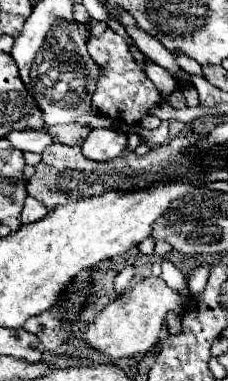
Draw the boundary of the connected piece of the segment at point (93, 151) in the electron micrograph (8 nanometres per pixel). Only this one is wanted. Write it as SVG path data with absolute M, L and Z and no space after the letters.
M96 128L86 136L82 152L90 160L104 162L122 154L126 146L128 146L128 134L112 128Z

